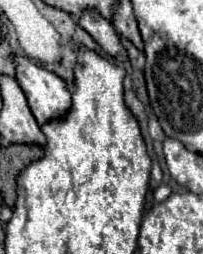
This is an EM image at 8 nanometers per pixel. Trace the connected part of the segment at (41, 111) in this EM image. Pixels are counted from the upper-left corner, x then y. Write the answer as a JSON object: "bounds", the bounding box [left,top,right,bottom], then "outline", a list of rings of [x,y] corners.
{"bounds":[16,57,72,125],"outline":[[[16,57],[16,79],[40,125],[66,117],[72,105],[72,95],[56,73],[24,57]]]}

